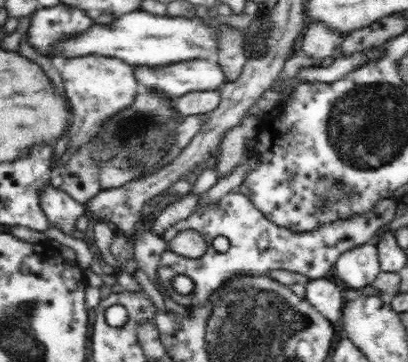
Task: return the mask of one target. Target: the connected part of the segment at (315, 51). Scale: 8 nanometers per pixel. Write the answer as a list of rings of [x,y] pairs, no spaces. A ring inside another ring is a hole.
[[[309,24],[297,45],[301,52],[304,52],[310,59],[314,59],[319,65],[331,59],[334,48],[340,44],[341,40],[342,36],[324,24]]]

